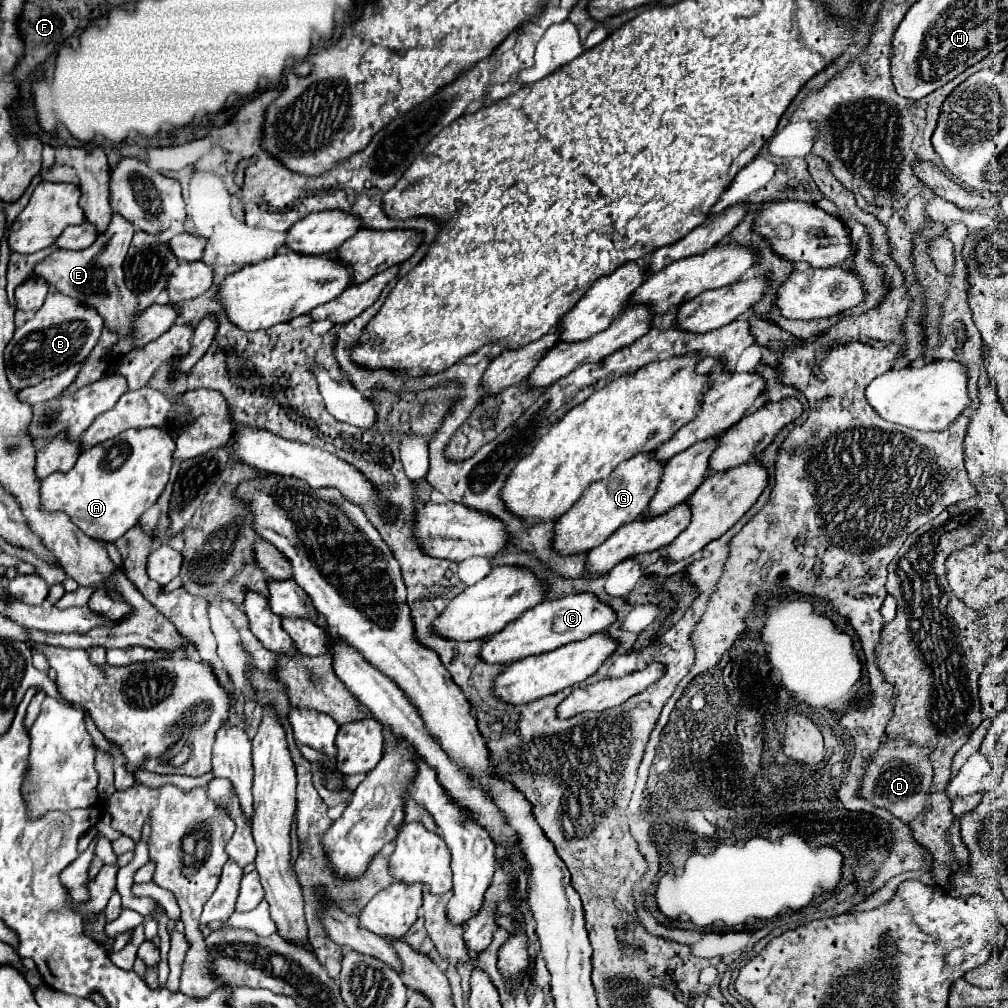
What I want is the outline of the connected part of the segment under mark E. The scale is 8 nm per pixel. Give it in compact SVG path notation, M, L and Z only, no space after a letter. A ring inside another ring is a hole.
M120 214L112 218L112 226L108 226L108 234L98 238L86 250L54 250L44 262L34 266L34 276L42 278L50 288L80 300L82 304L94 308L106 322L110 330L116 330L120 338L130 334L130 328L136 322L136 296L124 284L124 258L134 234L134 226L126 222Z

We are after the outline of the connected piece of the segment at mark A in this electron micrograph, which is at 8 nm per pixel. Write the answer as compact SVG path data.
M140 428L126 430L116 438L94 446L92 450L84 450L78 456L78 462L68 474L52 474L40 484L40 506L44 512L64 512L70 520L90 538L100 542L118 540L124 532L128 532L138 518L158 500L162 494L170 466L172 466L172 450L176 448L172 434L168 428Z

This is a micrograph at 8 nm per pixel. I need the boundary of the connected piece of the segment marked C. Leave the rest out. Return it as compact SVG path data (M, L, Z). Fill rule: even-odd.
M574 594L574 596L550 600L550 602L540 602L540 606L530 608L518 620L510 622L504 630L490 636L482 644L478 656L486 664L508 666L526 656L544 654L544 652L556 650L564 644L584 640L596 632L604 632L608 628L608 624L612 624L614 620L616 620L614 610L610 610L610 606L602 604L594 594Z

